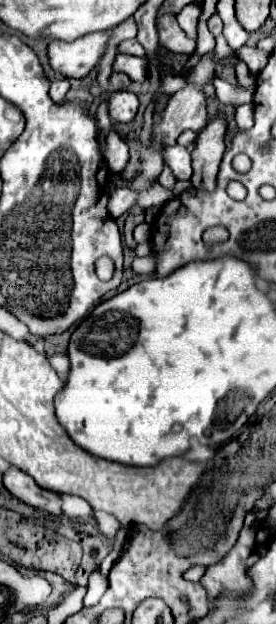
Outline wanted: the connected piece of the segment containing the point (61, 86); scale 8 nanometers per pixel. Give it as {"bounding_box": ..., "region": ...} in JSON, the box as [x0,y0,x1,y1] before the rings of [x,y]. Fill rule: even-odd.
{"bounding_box":[50,80,70,104],"region":[[[54,80],[52,86],[50,86],[50,98],[60,104],[60,102],[64,102],[68,90],[70,90],[70,82],[68,80]]]}

